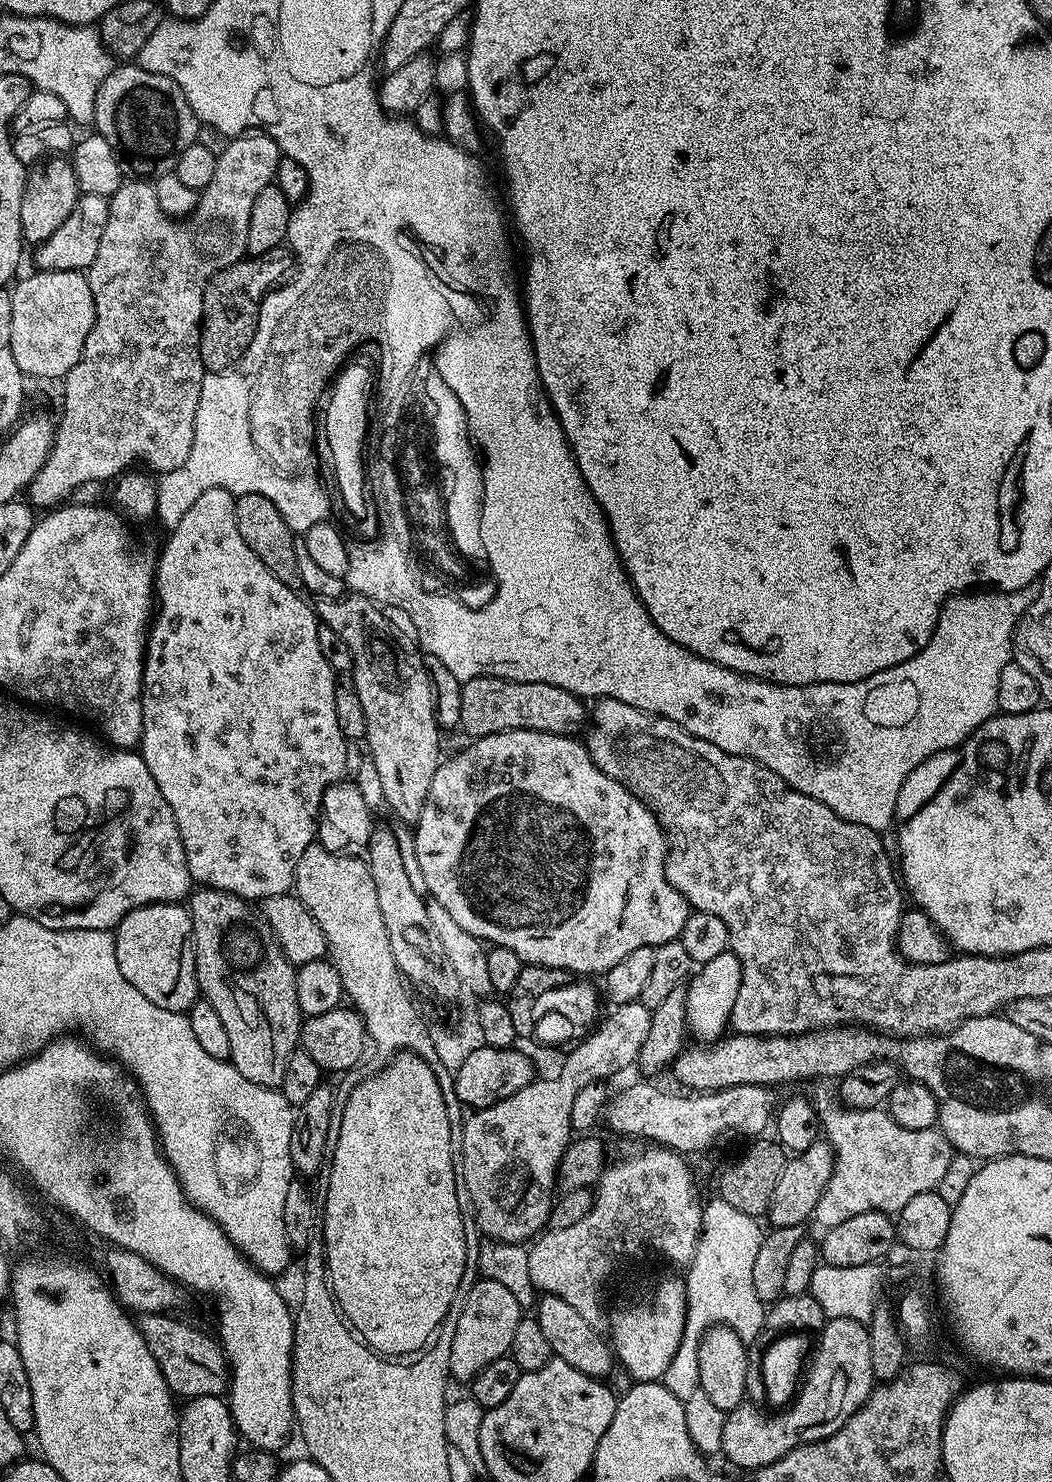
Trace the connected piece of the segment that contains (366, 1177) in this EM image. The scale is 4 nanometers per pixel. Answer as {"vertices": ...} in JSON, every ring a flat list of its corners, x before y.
{"vertices":[[410,1051,397,1053,389,1060,392,1061,381,1072,376,1072,373,1076,366,1077,361,1084,353,1086,352,1093,349,1094,348,1101,344,1104,344,1109,342,1109,342,1104,338,1112,338,1127,335,1129,334,1143,330,1148,330,1163,326,1168,328,1193,324,1196,324,1208,322,1204,324,1256,328,1259,326,1267,332,1294,353,1333,359,1336,372,1351,379,1352,385,1358,408,1358,419,1353,425,1347,423,1344,435,1334,436,1327,447,1318,452,1303,454,1303,454,1308,461,1295,460,1283,463,1282,464,1271,468,1268,468,1236,464,1233,464,1216,460,1213,461,1193,458,1191,458,1164,457,1161,456,1164,452,1161,454,1150,450,1146,450,1118,446,1114,446,1102,442,1098,442,1090,438,1086,435,1067]]}

